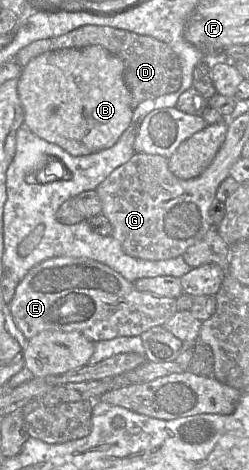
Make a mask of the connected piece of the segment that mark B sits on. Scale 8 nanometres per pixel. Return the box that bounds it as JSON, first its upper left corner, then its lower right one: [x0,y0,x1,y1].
[17,45,137,156]

